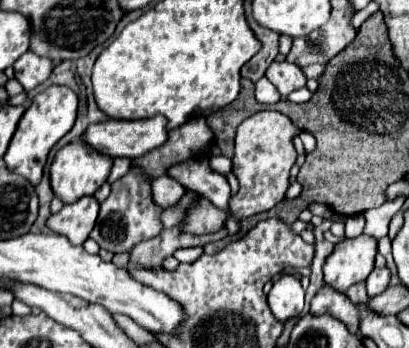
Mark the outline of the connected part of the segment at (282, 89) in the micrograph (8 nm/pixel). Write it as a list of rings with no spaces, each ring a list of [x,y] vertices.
[[[273,61],[265,73],[265,77],[277,87],[277,91],[287,97],[291,91],[301,89],[307,85],[307,77],[301,71],[301,67],[287,63],[287,61]]]

